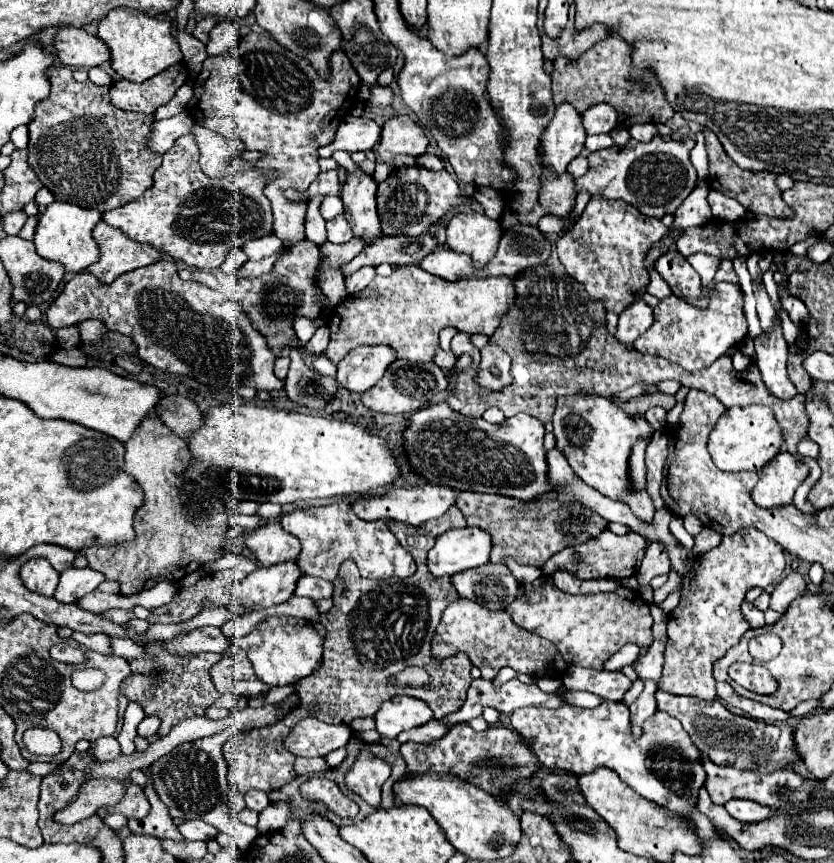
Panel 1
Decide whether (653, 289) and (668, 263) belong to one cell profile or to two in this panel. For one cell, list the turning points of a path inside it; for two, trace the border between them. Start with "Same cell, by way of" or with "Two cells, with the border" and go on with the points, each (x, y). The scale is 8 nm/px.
Two cells, with the border (654, 266), (659, 272), (659, 276), (661, 276), (661, 278), (663, 278), (663, 280), (667, 282), (669, 288), (671, 288), (672, 290), (672, 293)

